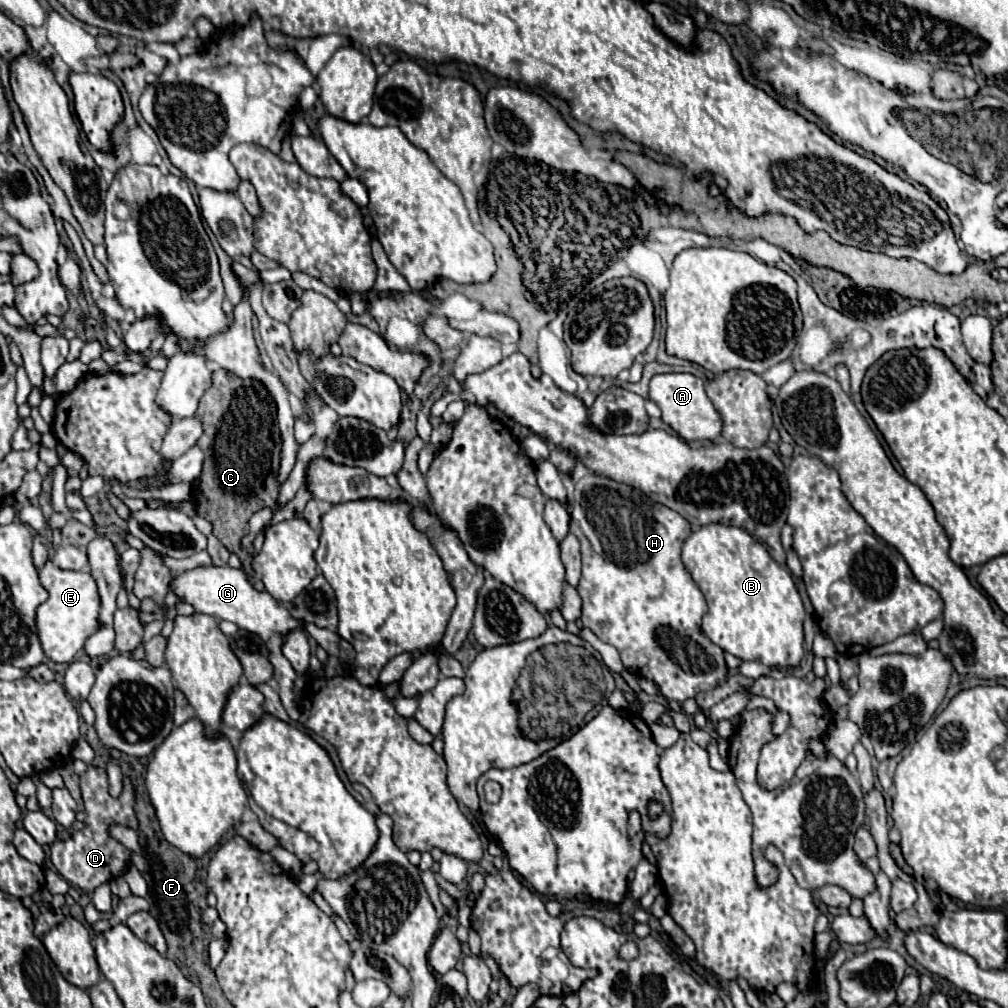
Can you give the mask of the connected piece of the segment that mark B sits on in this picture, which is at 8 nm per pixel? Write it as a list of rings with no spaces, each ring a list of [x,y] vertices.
[[[720,523],[704,525],[686,539],[682,549],[682,559],[686,569],[692,573],[696,585],[700,587],[702,595],[706,597],[708,613],[702,619],[702,631],[712,643],[716,643],[720,649],[732,653],[742,661],[760,661],[768,667],[790,669],[802,661],[804,605],[792,581],[792,575],[788,569],[780,567],[768,555],[768,551],[758,541],[754,541],[744,529],[726,527]]]

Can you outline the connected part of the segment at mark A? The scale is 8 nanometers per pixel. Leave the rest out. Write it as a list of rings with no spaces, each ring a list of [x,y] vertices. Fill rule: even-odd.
[[[660,373],[650,379],[650,399],[660,407],[662,421],[670,425],[684,441],[716,441],[722,431],[722,421],[704,391],[704,381],[692,373]]]

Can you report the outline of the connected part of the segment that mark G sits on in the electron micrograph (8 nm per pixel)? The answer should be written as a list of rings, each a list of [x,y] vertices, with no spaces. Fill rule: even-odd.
[[[202,565],[190,571],[182,571],[176,573],[174,579],[170,581],[170,589],[184,601],[190,603],[198,613],[206,613],[206,615],[214,615],[218,619],[226,619],[236,623],[240,629],[258,633],[268,649],[270,649],[270,661],[274,665],[274,679],[278,681],[280,687],[280,699],[282,705],[286,709],[286,713],[290,715],[290,719],[298,721],[298,715],[301,713],[301,700],[293,692],[293,682],[298,674],[294,671],[286,657],[282,657],[280,653],[280,645],[282,645],[282,637],[286,635],[288,629],[296,629],[300,627],[300,621],[296,621],[288,609],[280,603],[274,601],[274,597],[270,597],[270,593],[266,591],[256,591],[254,585],[246,579],[246,575],[240,569],[232,569],[232,567],[214,567],[214,565]]]

